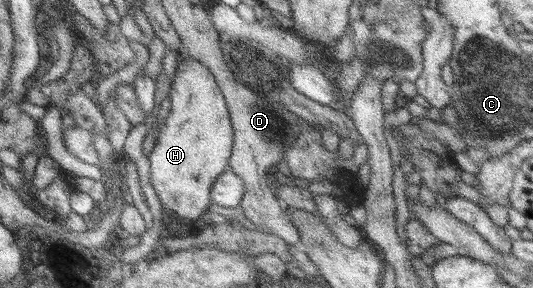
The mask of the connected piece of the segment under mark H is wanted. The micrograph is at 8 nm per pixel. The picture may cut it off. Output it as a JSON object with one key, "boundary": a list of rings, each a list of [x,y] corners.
{"boundary":[[[180,56],[176,59],[176,74],[172,78],[168,97],[170,98],[169,112],[163,114],[164,123],[159,127],[154,139],[154,147],[147,158],[149,182],[161,206],[166,209],[169,219],[186,225],[204,214],[204,210],[208,207],[212,182],[228,169],[227,161],[230,156],[233,131],[223,95],[219,93],[214,77],[198,62]]]}

